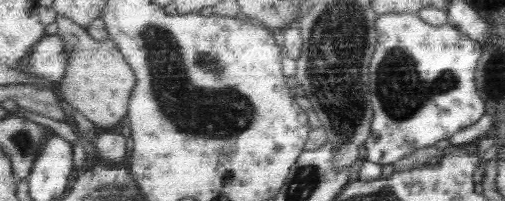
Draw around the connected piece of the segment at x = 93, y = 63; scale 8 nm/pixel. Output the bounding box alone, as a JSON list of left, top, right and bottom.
[56,16,137,130]

